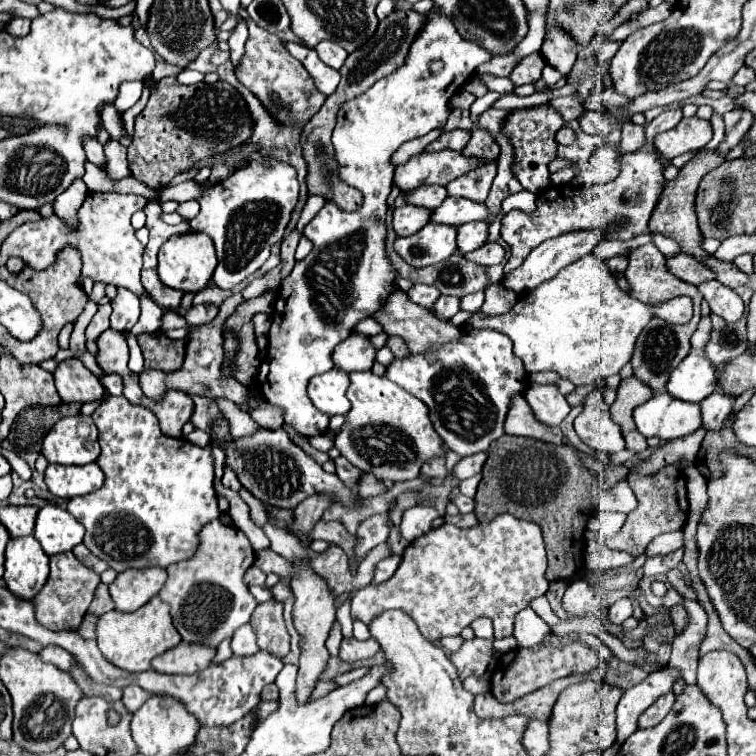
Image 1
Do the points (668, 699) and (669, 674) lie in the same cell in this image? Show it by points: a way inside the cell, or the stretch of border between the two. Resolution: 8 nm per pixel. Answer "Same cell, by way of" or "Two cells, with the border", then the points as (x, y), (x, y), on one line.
Two cells, with the border (639, 728), (637, 722), (640, 715), (662, 695), (673, 692)

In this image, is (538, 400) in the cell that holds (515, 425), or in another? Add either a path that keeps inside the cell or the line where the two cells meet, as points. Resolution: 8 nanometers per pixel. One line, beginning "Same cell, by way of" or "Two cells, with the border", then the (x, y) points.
Two cells, with the border (523, 394), (524, 399), (526, 399), (533, 411), (534, 417), (540, 423), (552, 427), (560, 426)

